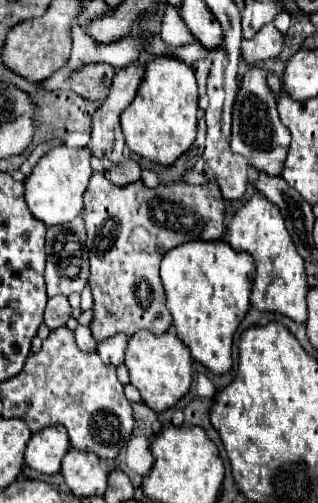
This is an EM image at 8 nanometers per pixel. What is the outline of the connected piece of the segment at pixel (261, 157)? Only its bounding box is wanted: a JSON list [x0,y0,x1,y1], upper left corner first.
[231,68,289,176]

